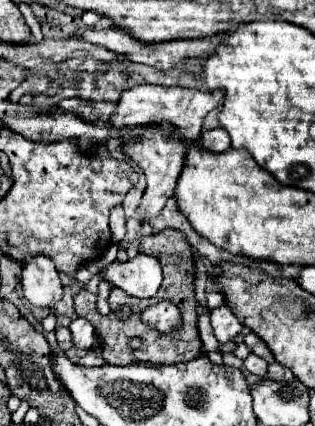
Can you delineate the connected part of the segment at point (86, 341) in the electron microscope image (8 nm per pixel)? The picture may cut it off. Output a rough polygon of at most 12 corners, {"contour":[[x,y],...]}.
{"contour":[[73,319],[69,331],[73,347],[91,349],[97,343],[91,323]]}

